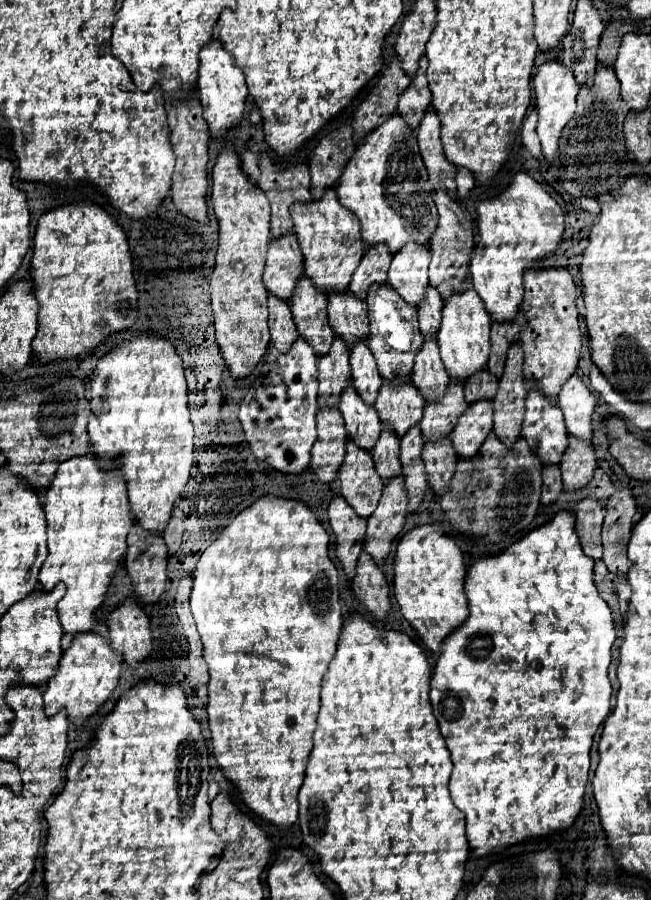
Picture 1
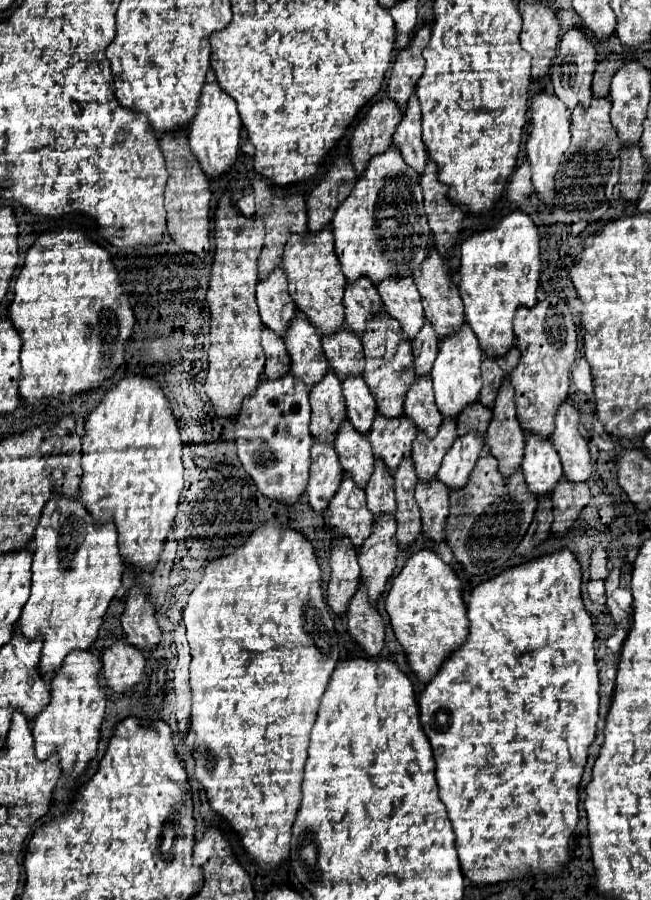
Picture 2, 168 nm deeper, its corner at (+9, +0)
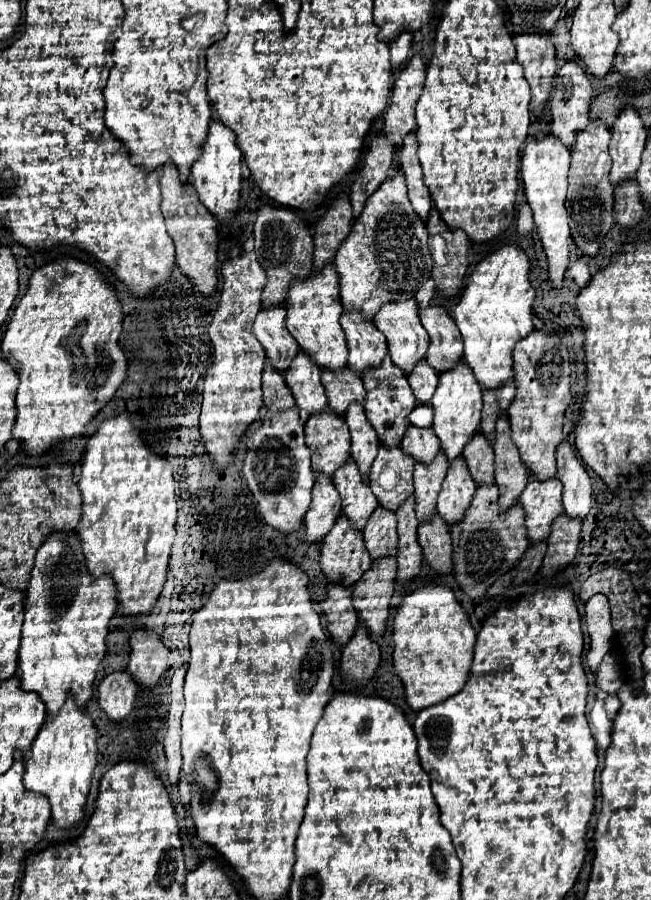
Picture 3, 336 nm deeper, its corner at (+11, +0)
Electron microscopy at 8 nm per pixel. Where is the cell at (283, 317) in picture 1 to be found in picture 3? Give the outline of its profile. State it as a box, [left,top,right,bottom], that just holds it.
[262,363,294,411]

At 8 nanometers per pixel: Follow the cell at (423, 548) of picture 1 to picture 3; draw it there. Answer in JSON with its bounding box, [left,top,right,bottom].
[394,583,476,711]

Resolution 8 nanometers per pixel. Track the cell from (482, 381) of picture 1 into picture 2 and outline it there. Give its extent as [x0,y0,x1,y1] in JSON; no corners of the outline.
[458,403,492,437]

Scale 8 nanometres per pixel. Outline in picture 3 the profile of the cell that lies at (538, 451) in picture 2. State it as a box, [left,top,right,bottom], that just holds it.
[520,473,562,543]

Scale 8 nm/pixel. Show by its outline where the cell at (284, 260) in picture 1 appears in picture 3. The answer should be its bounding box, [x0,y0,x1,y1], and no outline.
[252,305,300,371]

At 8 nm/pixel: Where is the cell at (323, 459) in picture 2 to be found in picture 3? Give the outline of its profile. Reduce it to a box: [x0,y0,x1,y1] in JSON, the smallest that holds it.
[306,475,340,543]

